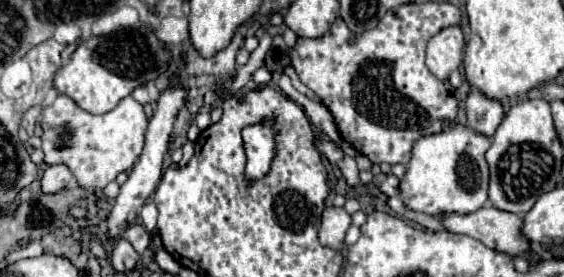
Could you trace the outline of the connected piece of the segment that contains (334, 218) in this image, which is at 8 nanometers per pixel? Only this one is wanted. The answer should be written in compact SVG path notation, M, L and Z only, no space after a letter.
M324 208L322 214L322 226L318 230L318 240L320 244L332 248L332 250L340 250L344 244L344 234L348 230L350 222L348 222L348 212L344 208Z

